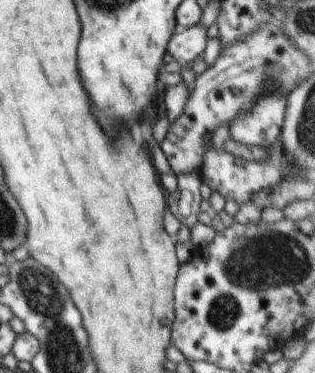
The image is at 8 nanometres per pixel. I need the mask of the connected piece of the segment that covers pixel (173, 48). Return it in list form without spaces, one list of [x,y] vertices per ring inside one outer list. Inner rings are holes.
[[[200,22],[186,29],[178,29],[167,45],[169,54],[180,64],[182,79],[190,92],[195,82],[191,62],[194,62],[197,56],[203,55],[207,41],[211,37],[207,29]]]

